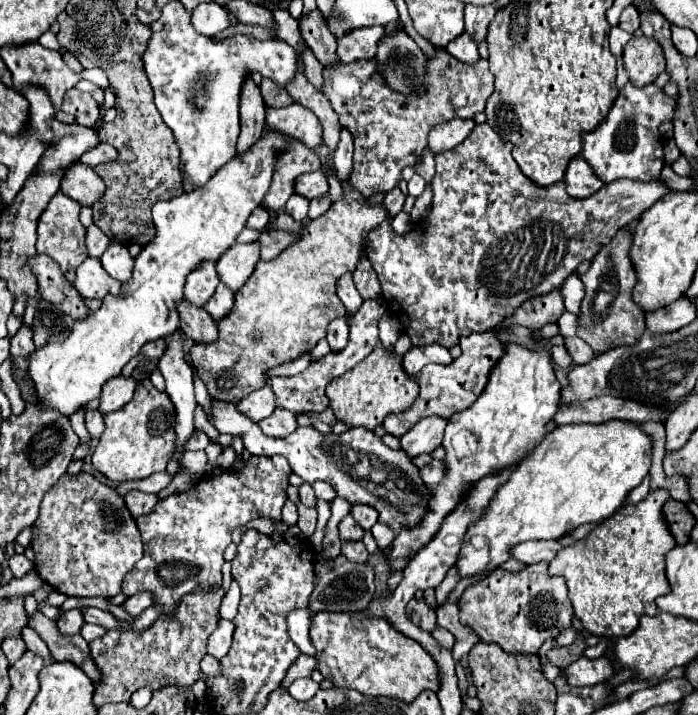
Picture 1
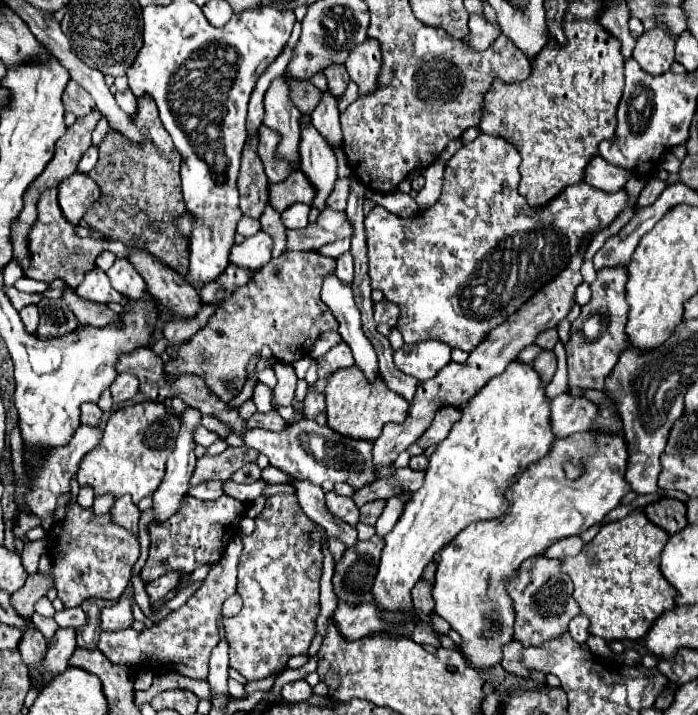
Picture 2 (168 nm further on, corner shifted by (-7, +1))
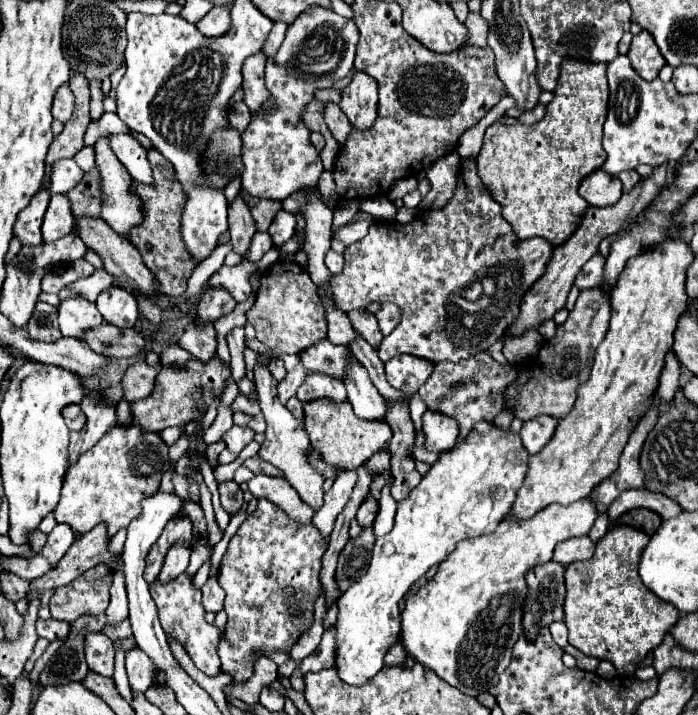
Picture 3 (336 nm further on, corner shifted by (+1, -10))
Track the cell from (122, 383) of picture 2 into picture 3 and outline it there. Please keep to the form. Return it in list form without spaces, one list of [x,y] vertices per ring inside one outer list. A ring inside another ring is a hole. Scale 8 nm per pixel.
[[[144,362],[132,364],[132,366],[126,370],[124,378],[122,378],[124,398],[126,398],[128,402],[134,402],[134,400],[138,400],[138,398],[148,396],[148,394],[152,392],[152,388],[154,388],[154,380],[156,380],[158,372],[160,372],[160,364],[154,366],[154,368],[148,366],[148,364],[144,364]]]

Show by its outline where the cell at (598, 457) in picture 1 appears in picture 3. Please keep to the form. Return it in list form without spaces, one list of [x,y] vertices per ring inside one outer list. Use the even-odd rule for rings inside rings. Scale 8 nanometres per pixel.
[[[588,496],[570,506],[550,504],[542,512],[536,512],[530,520],[518,520],[514,516],[508,516],[506,520],[502,520],[502,524],[498,524],[492,534],[458,542],[450,556],[440,562],[434,578],[428,580],[412,598],[406,600],[402,612],[400,640],[412,656],[406,658],[404,666],[412,668],[414,662],[420,662],[422,666],[434,670],[442,680],[450,682],[454,688],[470,696],[478,696],[480,692],[486,692],[490,686],[494,686],[498,682],[498,676],[508,668],[512,658],[512,646],[522,634],[522,600],[526,598],[524,574],[534,566],[550,562],[552,550],[558,542],[586,536],[594,526],[596,518],[596,504]]]

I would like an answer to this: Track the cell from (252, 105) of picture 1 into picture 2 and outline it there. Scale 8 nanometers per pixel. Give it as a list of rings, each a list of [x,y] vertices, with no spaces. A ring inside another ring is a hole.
[[[254,137],[244,145],[238,191],[240,191],[240,211],[248,217],[260,219],[268,203],[268,179],[262,169],[262,161],[256,153],[256,143],[258,139]]]

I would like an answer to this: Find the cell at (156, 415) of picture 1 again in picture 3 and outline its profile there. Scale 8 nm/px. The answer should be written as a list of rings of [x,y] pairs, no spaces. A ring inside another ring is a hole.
[[[114,426],[66,472],[62,498],[54,510],[56,520],[70,524],[72,530],[80,534],[106,522],[108,534],[114,536],[142,512],[142,498],[158,490],[162,474],[168,468],[168,446],[160,434],[144,432],[140,426]]]

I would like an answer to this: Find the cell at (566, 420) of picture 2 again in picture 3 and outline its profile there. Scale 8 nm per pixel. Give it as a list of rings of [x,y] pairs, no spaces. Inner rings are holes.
[[[538,416],[534,420],[524,422],[524,426],[520,430],[524,448],[530,454],[536,454],[538,450],[542,450],[554,436],[556,424],[558,424],[558,418],[552,418],[552,416]]]

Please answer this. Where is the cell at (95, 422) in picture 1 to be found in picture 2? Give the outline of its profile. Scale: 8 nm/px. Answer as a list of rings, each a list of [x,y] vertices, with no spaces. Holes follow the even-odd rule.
[[[84,403],[80,407],[80,411],[82,411],[82,417],[80,417],[82,423],[86,423],[86,425],[100,425],[102,423],[102,411],[96,403]]]

